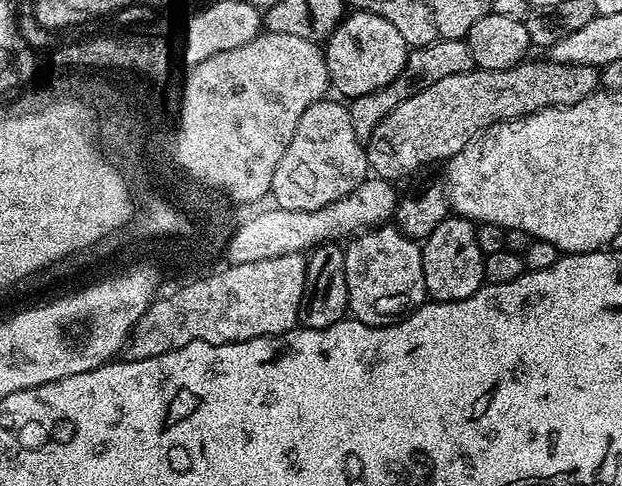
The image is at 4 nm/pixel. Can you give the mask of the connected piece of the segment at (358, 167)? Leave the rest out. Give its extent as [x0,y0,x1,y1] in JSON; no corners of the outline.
[270,98,367,210]

